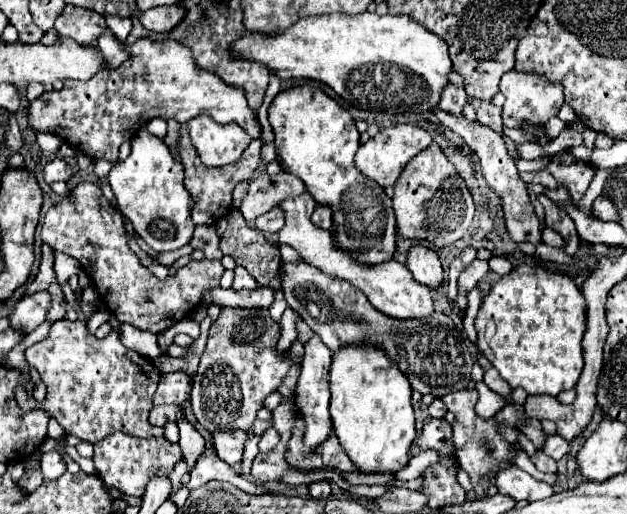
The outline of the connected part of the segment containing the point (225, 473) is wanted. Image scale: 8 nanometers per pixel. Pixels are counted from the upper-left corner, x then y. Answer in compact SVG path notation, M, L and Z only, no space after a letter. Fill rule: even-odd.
M205 443L205 451L201 453L199 461L195 463L195 467L191 469L190 481L184 487L192 490L195 489L195 487L205 485L205 483L211 481L211 479L227 481L227 483L239 487L241 491L245 491L245 493L249 493L249 495L265 495L265 493L271 493L271 491L267 491L265 487L255 485L255 483L247 481L243 475L235 473L235 469L233 469L231 465L227 465L225 461L221 461L221 459L217 457L215 449L213 449L209 443Z

